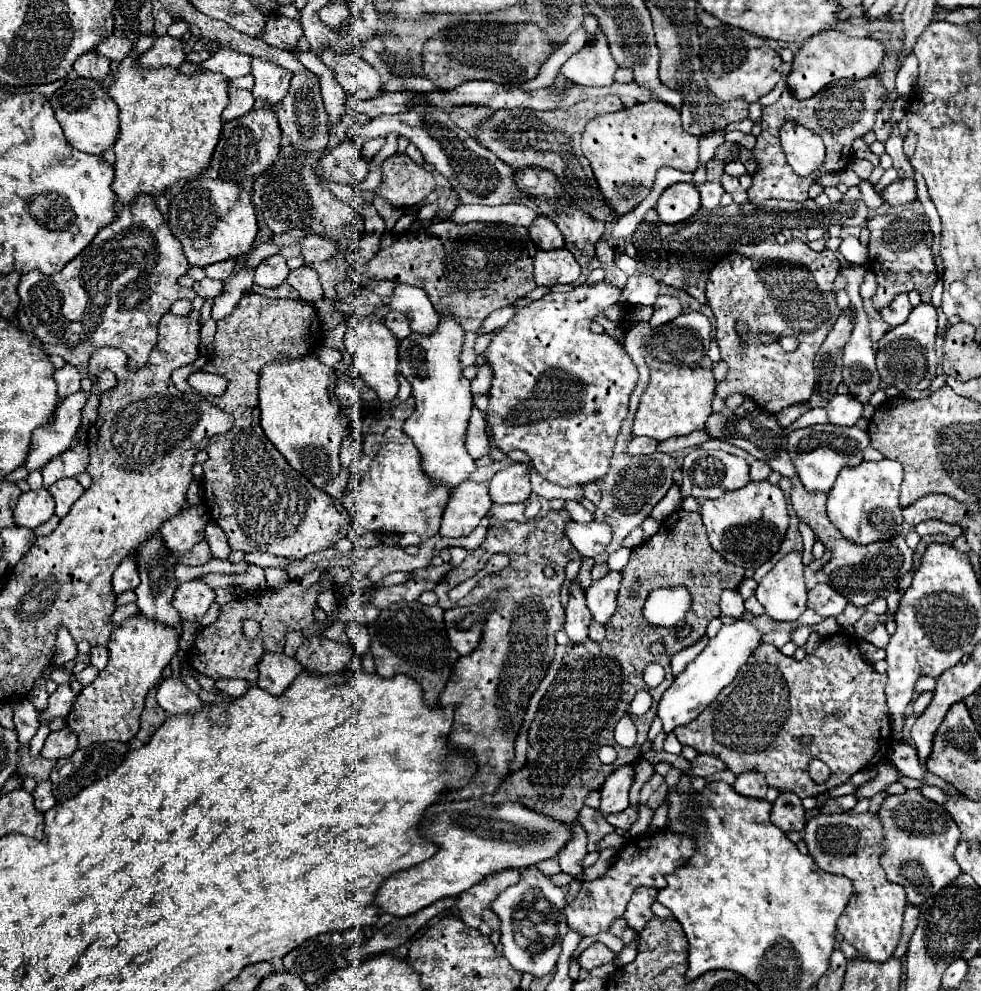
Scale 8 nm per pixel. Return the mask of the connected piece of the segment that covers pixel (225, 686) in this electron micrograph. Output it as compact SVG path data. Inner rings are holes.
M220 679L220 681L216 681L216 691L220 693L220 695L228 695L228 697L240 697L240 695L244 695L246 693L246 689L250 687L252 683L246 683L246 681L242 681L242 679Z

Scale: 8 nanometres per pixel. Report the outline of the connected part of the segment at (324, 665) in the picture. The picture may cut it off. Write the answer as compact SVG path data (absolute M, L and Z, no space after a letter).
M312 635L296 651L296 659L306 671L320 673L340 673L348 667L350 657L354 655L352 643L336 643L324 635Z

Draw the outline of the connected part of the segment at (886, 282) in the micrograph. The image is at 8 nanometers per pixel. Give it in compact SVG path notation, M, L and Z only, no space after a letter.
M900 211L888 215L876 215L868 221L870 243L868 243L868 267L874 271L878 279L876 295L872 297L874 309L880 311L898 293L918 291L922 295L922 303L930 303L930 293L938 281L938 271L932 257L932 231L930 221L924 213L918 211Z

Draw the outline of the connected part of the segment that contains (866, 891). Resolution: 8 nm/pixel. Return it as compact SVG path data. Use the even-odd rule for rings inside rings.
M816 813L804 829L804 843L814 857L816 865L826 873L844 875L852 881L854 893L836 921L838 933L856 947L856 951L870 961L886 961L892 957L898 941L906 895L900 885L886 879L880 867L880 851L884 851L884 833L878 815L872 813Z

